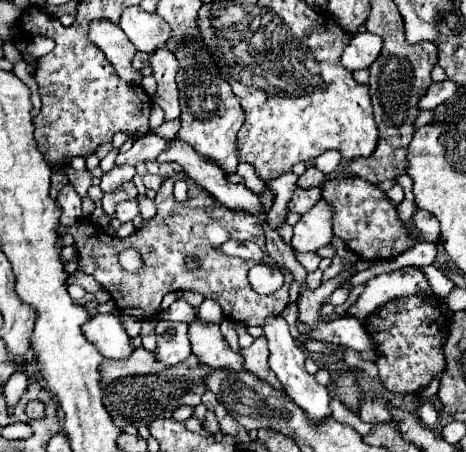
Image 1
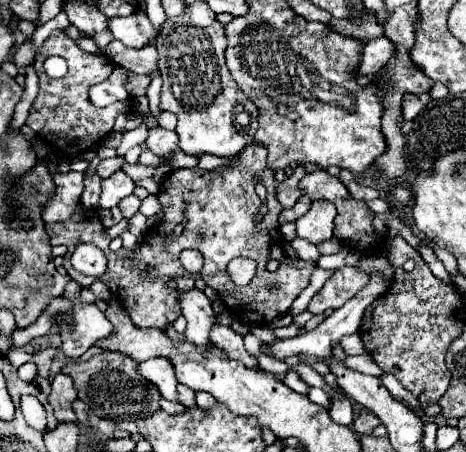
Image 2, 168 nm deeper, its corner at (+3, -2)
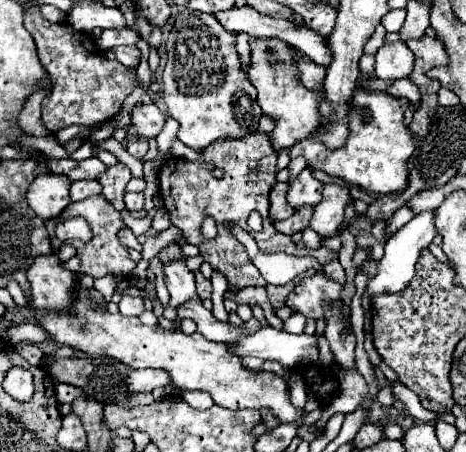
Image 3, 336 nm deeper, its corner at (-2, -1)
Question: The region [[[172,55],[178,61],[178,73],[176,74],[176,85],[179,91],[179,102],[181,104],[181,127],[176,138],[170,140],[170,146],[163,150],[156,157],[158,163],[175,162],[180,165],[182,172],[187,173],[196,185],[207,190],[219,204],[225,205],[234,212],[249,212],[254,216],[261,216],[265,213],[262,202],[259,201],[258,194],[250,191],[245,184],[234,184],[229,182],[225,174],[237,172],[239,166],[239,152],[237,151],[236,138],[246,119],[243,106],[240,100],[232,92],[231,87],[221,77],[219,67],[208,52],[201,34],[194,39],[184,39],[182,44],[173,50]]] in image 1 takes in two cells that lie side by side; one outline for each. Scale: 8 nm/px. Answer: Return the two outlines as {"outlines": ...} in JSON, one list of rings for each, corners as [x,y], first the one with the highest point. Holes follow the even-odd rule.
{"outlines":[[[[201,34],[194,39],[182,40],[182,44],[173,50],[172,55],[178,61],[176,85],[181,104],[181,127],[176,138],[191,145],[197,153],[207,156],[224,169],[226,174],[237,172],[239,152],[236,138],[246,119],[240,100],[221,77],[220,69],[211,52],[208,52]]],[[[172,138],[168,149],[159,153],[159,156],[156,157],[156,161],[158,163],[178,163],[182,168],[182,172],[187,173],[188,177],[191,177],[191,180],[195,181],[196,185],[200,185],[200,188],[207,190],[216,201],[219,201],[219,204],[225,205],[225,207],[228,207],[228,209],[234,212],[249,212],[254,216],[261,216],[265,213],[262,202],[259,201],[258,194],[254,191],[250,191],[245,184],[229,182],[225,177],[226,173],[224,169],[212,162],[207,156],[197,153],[191,145],[179,140],[179,138]]]]}

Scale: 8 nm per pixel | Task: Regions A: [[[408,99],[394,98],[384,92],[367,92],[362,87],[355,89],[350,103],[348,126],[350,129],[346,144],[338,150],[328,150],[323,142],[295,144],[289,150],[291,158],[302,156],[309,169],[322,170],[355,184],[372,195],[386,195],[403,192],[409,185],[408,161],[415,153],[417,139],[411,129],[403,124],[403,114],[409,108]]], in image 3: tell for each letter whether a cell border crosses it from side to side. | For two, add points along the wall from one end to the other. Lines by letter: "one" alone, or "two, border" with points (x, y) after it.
A: one

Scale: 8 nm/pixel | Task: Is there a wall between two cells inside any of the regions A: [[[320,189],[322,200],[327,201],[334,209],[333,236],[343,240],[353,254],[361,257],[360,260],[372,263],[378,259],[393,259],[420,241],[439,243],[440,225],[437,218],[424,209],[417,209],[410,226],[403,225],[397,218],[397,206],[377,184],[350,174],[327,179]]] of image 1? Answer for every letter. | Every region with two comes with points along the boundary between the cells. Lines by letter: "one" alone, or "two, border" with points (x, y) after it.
A: one

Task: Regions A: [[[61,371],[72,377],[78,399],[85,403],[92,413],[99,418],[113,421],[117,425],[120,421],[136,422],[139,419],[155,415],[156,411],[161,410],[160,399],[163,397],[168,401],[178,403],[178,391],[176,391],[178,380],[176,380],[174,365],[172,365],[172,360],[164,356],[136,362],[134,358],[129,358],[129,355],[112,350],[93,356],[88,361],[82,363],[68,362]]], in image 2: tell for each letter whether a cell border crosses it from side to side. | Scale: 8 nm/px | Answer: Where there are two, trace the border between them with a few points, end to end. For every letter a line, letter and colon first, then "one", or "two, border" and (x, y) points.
A: two, border (139, 362), (138, 371), (156, 387), (162, 397)

